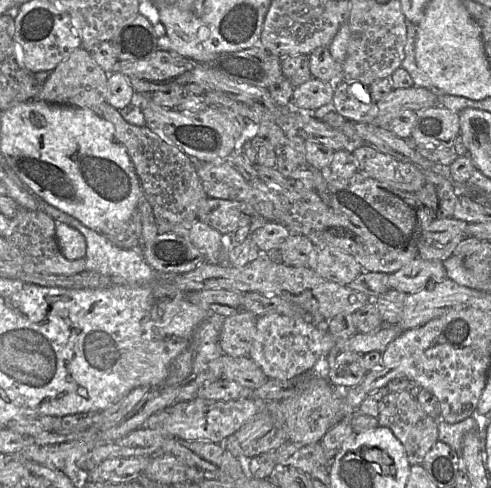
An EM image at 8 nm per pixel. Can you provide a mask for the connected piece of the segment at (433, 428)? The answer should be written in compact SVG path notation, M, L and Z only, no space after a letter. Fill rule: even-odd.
M389 391L381 401L377 419L380 426L389 428L402 443L410 465L422 465L426 454L439 441L439 420L426 414L417 399L406 391Z

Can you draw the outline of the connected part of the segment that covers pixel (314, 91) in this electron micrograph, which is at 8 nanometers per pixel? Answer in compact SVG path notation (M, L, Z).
M313 77L294 88L290 105L307 111L315 111L323 106L331 106L334 92L334 83Z

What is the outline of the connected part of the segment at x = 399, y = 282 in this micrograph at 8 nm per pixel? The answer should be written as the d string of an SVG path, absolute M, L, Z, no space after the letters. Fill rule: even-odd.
M416 258L400 270L388 274L390 290L412 294L447 278L442 261Z

